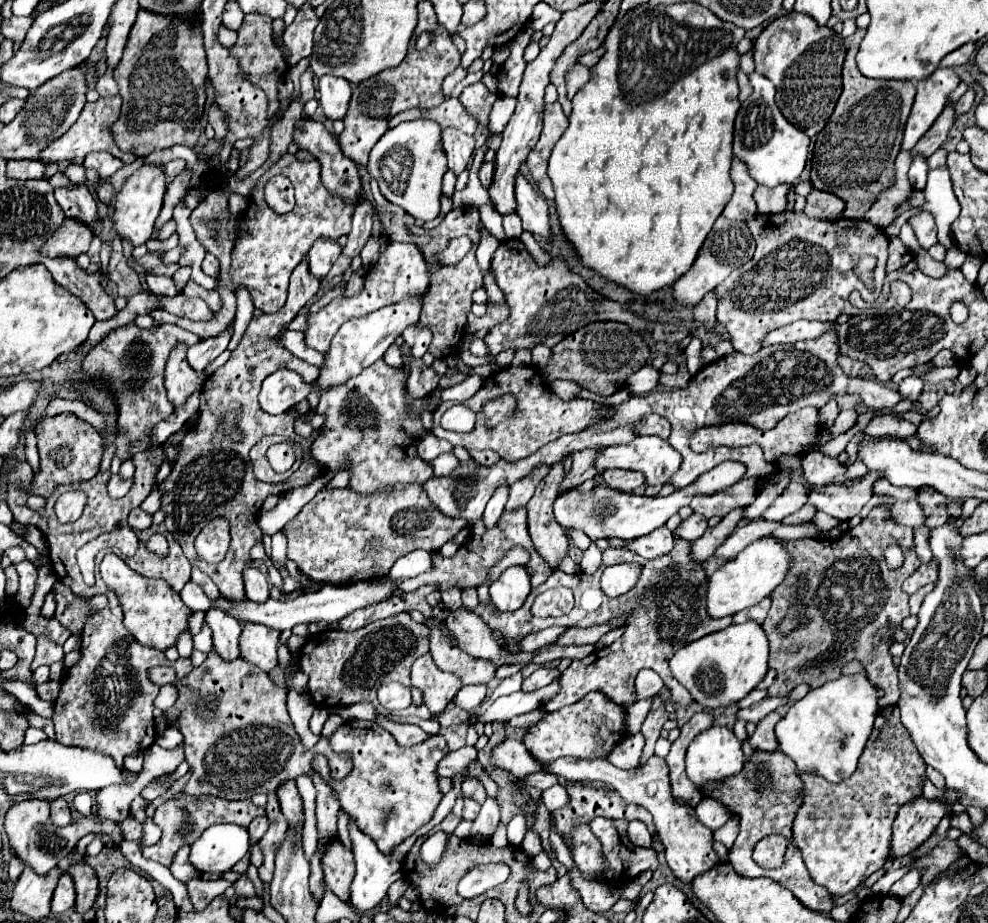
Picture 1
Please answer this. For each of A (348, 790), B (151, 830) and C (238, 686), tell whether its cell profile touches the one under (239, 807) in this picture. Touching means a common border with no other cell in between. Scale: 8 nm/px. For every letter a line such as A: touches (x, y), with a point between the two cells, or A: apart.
A: apart
B: touches (159, 838)
C: touches (215, 795)

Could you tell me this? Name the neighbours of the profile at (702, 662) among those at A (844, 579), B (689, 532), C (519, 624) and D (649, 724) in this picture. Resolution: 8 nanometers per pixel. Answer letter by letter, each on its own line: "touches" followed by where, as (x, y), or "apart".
A: touches (768, 645)
B: apart
C: touches (682, 647)
D: apart

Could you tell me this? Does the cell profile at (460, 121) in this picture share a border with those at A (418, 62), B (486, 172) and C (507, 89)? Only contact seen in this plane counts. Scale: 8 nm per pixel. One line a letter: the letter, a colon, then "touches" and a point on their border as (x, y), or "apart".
A: touches (415, 106)
B: apart
C: apart

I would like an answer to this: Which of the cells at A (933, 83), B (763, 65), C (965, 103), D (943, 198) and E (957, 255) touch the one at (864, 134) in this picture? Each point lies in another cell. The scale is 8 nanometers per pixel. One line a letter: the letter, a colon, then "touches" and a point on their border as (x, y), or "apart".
A: touches (909, 114)
B: touches (841, 90)
C: apart
D: apart
E: apart

